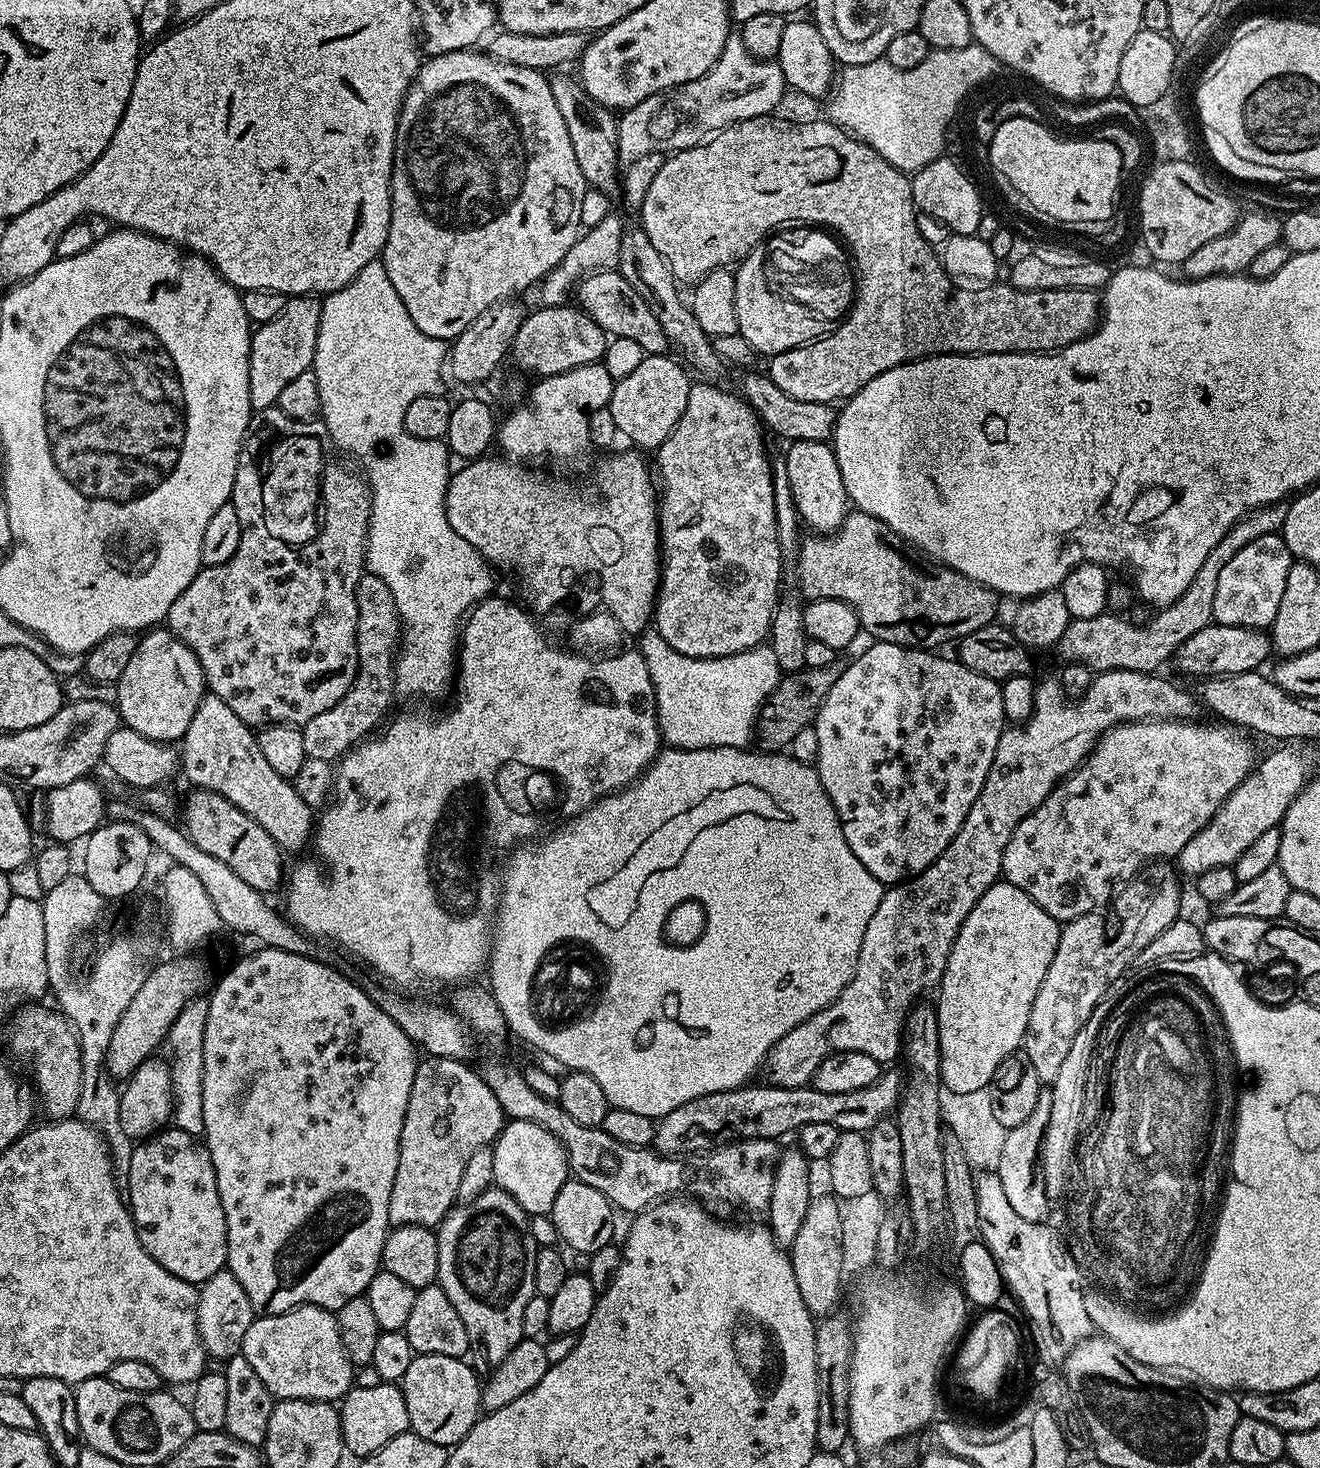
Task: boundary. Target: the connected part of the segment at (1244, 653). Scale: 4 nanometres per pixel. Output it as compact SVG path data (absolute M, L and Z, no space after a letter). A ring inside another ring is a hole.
M1215 622L1207 624L1198 634L1186 638L1178 646L1174 665L1180 672L1199 678L1222 677L1263 669L1268 656L1273 655L1272 638L1267 631L1246 626L1226 626Z

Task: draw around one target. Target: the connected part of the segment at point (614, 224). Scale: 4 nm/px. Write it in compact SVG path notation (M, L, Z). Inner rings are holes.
M609 214L602 222L598 222L597 226L581 233L574 246L566 252L566 257L559 263L558 267L548 272L540 283L532 284L527 292L523 293L523 303L529 309L553 308L554 305L565 304L571 292L581 280L584 280L594 272L613 271L618 268L622 235L626 230L615 216L614 214Z

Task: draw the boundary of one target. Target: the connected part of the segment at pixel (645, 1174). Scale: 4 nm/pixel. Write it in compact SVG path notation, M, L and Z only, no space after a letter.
M488 1064L482 1068L482 1075L486 1086L494 1090L494 1098L498 1098L498 1106L502 1106L505 1117L508 1120L521 1120L522 1122L538 1122L550 1134L554 1134L562 1142L562 1146L568 1155L568 1167L571 1175L577 1180L586 1182L586 1186L594 1186L612 1203L613 1209L621 1213L632 1212L639 1214L645 1208L651 1208L653 1204L665 1199L675 1197L685 1188L689 1197L695 1198L705 1206L717 1204L720 1208L741 1208L745 1217L760 1218L765 1215L770 1206L770 1200L774 1194L774 1174L776 1163L780 1161L781 1145L774 1140L733 1140L730 1144L724 1144L711 1152L697 1154L688 1159L680 1159L675 1156L661 1156L651 1147L631 1148L622 1146L622 1142L614 1142L610 1134L606 1134L601 1127L591 1128L582 1126L582 1122L574 1122L566 1110L562 1110L559 1102L546 1100L542 1094L536 1094L526 1084L523 1071L511 1068L508 1064Z

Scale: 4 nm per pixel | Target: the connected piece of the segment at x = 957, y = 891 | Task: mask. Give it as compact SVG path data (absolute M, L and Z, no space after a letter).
M1119 668L1118 670L1110 670L1109 672L1101 672L1093 675L1089 688L1086 689L1082 696L1073 699L1071 702L1069 695L1059 679L1052 678L1052 680L1044 681L1041 679L1037 683L1036 693L1034 694L1034 710L1030 714L1030 718L1026 721L1016 722L1011 726L1005 727L1004 733L998 738L998 750L994 750L994 762L990 766L990 774L986 774L986 782L982 786L982 794L978 794L974 806L970 806L970 814L966 814L966 822L962 822L962 830L958 830L958 834L954 834L954 842L950 842L950 846L946 846L946 850L942 850L939 862L929 866L919 876L914 876L907 882L891 885L885 891L882 902L878 902L878 910L874 910L874 914L866 926L866 935L862 938L862 950L858 950L858 966L852 976L852 981L844 987L842 994L838 994L836 1001L832 1004L827 1004L818 1014L806 1018L806 1022L794 1026L794 1030L790 1030L790 1034L778 1038L775 1046L768 1051L768 1059L766 1061L766 1072L768 1068L768 1076L766 1076L767 1083L777 1084L780 1088L803 1088L811 1081L812 1075L816 1073L820 1063L827 1056L832 1055L833 1052L861 1052L862 1054L870 1054L870 1058L874 1058L882 1066L891 1065L888 1063L895 1056L897 1059L901 1055L904 1042L904 1023L906 1022L908 1013L912 1011L917 1001L923 997L920 995L923 994L924 988L935 989L939 985L940 979L944 977L948 955L954 946L954 938L958 938L958 930L962 926L962 922L966 922L966 914L970 914L970 910L974 910L974 906L979 898L989 889L990 885L999 881L1002 874L1000 870L1002 866L1002 854L1006 850L1006 842L1010 842L1010 834L1014 834L1018 822L1022 822L1022 818L1026 818L1038 806L1042 806L1044 799L1056 789L1057 784L1061 780L1065 780L1070 773L1076 771L1084 763L1084 759L1092 753L1092 748L1096 745L1096 741L1105 732L1109 732L1111 728L1117 728L1120 724L1128 723L1128 676L1133 676L1134 673L1134 670Z

